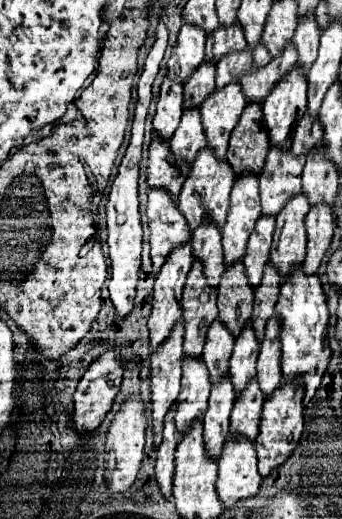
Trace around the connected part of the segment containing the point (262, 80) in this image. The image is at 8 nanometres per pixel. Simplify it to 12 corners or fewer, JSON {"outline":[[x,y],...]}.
{"outline":[[294,45],[240,79],[246,101],[262,103],[274,81],[296,65]]}

